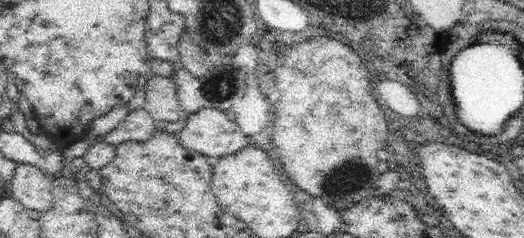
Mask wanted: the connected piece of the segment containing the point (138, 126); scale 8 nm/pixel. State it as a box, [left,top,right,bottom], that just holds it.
[102,108,155,144]

